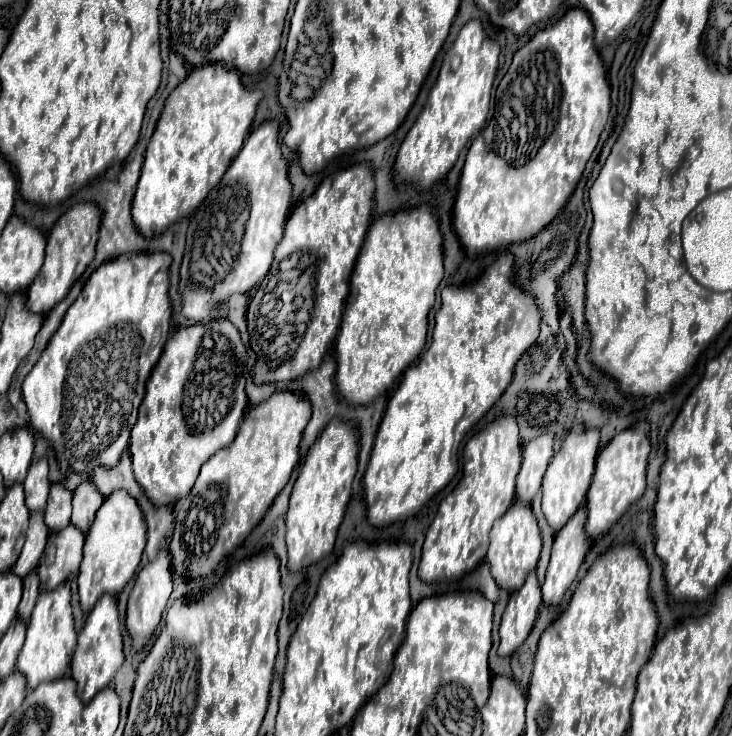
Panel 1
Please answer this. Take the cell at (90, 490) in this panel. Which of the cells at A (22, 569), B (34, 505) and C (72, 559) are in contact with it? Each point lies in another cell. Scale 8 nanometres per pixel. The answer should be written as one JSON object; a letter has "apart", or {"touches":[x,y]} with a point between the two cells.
{"A":"apart","B":"apart","C":{"touches":[77,527]}}

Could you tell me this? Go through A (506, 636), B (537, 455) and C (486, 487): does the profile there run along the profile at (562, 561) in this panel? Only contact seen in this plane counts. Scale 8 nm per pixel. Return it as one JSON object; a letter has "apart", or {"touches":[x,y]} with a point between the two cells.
{"A":{"touches":[541,595]},"B":"apart","C":"apart"}

